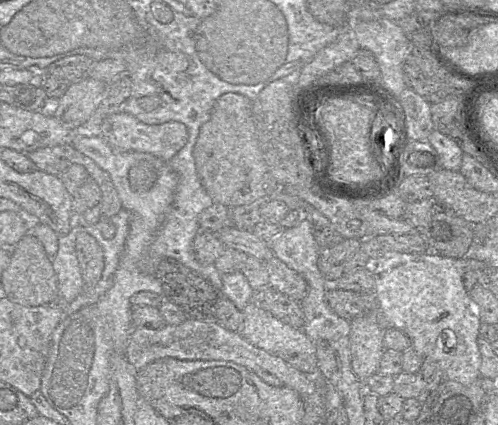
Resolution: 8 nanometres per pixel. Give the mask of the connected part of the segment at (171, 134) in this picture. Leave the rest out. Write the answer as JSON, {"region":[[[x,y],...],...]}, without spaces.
{"region":[[[124,111],[112,114],[96,123],[94,132],[97,132],[118,152],[149,153],[164,161],[176,155],[187,144],[189,138],[188,129],[181,122],[170,121],[159,125],[149,125]]]}

